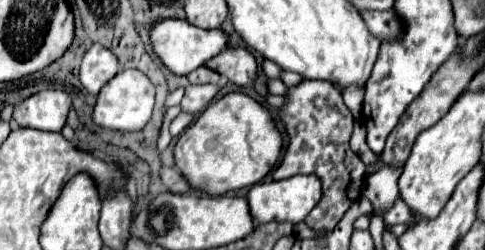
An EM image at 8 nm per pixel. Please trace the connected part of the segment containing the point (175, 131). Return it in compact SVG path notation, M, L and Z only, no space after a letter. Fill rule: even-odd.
M180 113L180 115L178 115L176 119L172 119L172 123L170 123L170 135L172 135L172 137L180 135L192 121L194 121L192 115L188 115L188 113Z

